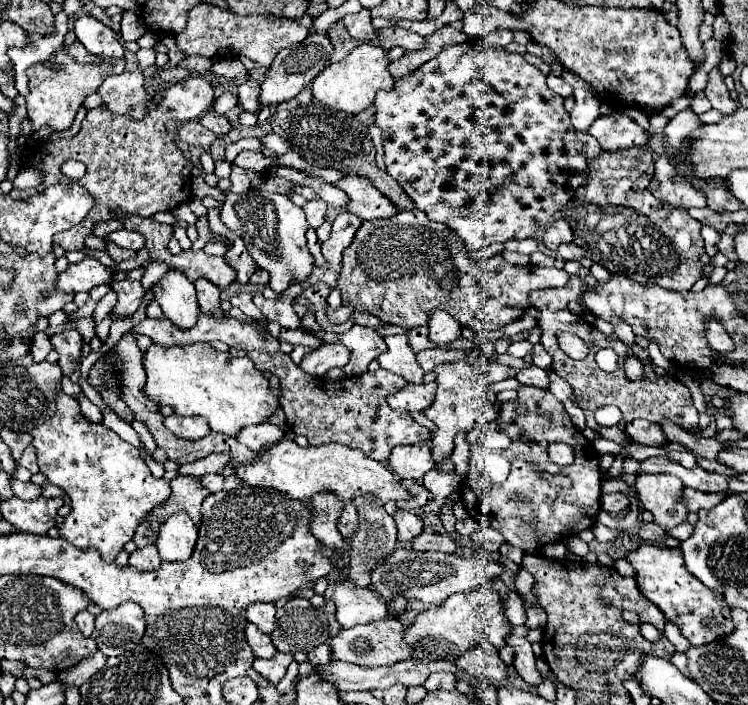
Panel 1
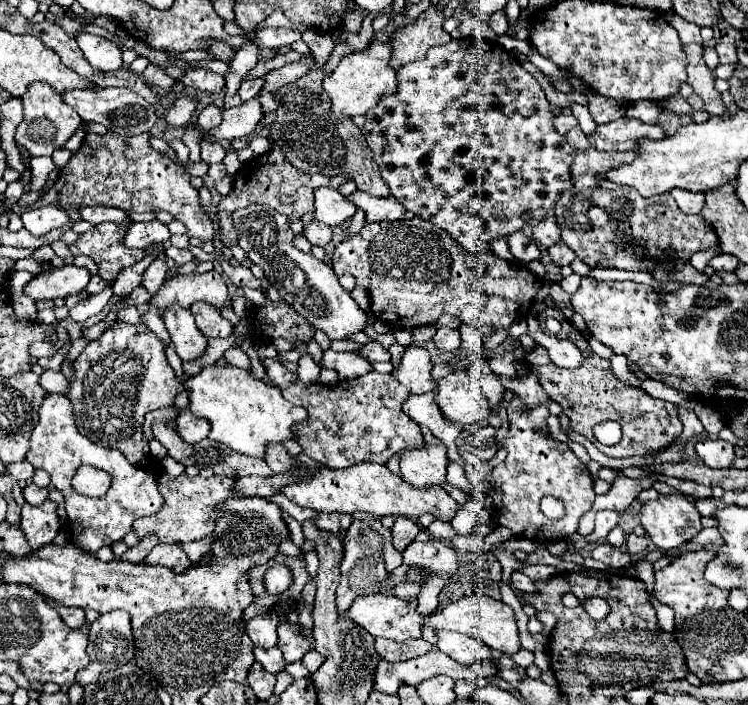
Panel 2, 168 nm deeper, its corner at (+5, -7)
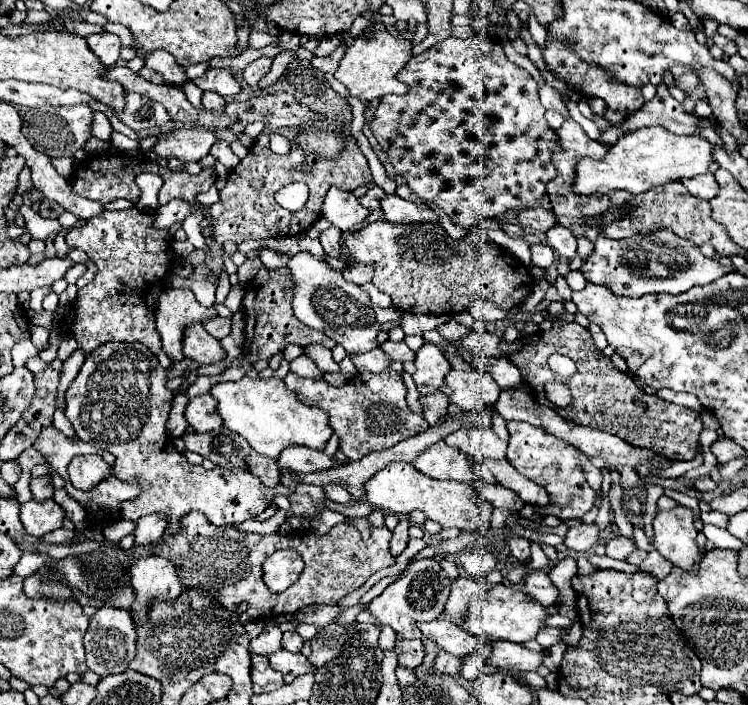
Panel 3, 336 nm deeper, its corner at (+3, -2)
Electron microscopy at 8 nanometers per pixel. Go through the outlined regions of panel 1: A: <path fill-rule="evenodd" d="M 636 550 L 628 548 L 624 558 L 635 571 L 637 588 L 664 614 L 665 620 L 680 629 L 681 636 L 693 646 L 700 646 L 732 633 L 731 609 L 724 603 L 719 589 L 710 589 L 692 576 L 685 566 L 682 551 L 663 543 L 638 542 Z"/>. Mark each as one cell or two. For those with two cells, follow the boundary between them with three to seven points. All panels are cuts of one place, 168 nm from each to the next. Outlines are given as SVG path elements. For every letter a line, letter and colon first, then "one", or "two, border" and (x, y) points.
A: one

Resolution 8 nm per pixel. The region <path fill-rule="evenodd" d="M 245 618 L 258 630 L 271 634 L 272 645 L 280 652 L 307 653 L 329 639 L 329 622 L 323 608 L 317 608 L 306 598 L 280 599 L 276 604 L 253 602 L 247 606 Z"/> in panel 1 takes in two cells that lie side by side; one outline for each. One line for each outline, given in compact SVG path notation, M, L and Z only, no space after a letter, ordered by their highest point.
M306 598L280 599L276 603L275 629L271 632L272 645L280 652L310 652L329 639L329 622L323 608L317 608Z
M253 602L247 606L245 618L247 623L255 624L258 630L271 634L275 629L275 603Z

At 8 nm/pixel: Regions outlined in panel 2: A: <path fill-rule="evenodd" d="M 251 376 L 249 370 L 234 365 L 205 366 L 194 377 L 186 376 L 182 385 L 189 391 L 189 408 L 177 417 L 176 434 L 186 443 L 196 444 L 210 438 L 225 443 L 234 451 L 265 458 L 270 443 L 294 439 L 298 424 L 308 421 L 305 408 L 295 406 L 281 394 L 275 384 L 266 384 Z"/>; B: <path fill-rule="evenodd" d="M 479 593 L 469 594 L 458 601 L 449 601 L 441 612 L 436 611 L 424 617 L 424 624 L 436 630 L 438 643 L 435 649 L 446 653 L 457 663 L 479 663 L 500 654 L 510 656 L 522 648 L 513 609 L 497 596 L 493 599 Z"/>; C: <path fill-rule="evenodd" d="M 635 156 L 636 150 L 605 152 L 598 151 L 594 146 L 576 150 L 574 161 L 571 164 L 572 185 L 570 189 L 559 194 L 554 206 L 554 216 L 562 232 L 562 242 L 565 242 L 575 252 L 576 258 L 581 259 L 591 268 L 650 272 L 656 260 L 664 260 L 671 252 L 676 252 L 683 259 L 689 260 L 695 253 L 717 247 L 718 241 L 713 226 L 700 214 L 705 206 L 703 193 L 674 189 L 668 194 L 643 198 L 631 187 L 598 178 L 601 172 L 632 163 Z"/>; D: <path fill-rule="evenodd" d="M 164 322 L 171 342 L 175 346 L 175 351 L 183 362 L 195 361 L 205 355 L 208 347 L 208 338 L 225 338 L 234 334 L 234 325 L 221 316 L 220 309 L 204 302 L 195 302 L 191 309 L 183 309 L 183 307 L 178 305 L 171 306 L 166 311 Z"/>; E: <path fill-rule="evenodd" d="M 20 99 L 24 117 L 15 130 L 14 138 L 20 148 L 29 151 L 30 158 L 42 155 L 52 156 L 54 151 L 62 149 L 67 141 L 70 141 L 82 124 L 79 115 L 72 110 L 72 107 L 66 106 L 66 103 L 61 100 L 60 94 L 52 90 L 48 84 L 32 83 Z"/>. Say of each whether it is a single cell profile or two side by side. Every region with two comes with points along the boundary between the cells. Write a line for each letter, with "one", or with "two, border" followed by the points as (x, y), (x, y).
A: two, border (187, 410), (190, 410), (197, 416), (204, 417), (208, 421), (208, 437)
B: two, border (436, 630), (446, 629), (467, 634), (482, 642), (493, 655)
C: two, border (670, 193), (681, 210), (690, 214), (699, 214)
D: two, border (190, 309), (197, 328), (207, 338)
E: one

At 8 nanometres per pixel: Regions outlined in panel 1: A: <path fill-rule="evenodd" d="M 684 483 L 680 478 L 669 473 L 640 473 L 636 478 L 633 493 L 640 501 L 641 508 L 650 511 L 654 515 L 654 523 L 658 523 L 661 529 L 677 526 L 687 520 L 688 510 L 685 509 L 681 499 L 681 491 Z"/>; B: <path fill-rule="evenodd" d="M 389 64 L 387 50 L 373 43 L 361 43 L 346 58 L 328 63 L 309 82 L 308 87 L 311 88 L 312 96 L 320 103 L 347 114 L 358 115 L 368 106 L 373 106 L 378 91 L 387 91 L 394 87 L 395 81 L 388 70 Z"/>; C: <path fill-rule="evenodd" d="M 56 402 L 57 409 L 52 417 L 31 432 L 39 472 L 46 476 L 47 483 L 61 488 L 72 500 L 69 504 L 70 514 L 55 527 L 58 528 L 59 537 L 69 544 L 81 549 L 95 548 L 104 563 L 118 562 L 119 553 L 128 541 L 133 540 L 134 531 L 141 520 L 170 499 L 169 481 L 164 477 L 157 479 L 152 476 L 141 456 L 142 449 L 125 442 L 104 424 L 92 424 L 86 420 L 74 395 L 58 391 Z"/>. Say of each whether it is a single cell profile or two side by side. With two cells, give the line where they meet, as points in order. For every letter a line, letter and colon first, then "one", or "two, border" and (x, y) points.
A: one
B: one
C: one

